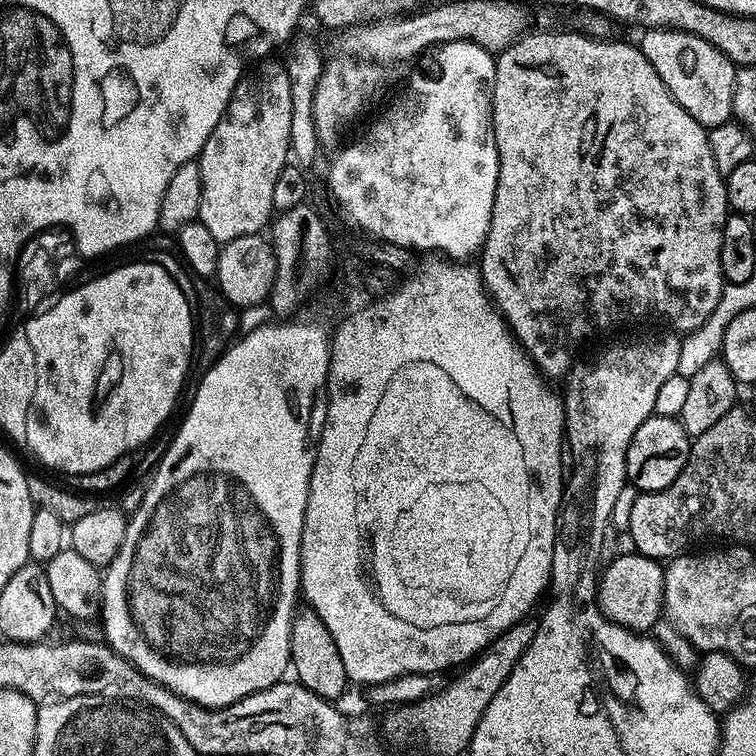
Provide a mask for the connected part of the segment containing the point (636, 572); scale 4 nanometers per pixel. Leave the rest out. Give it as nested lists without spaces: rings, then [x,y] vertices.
[[[639,554],[617,556],[599,573],[596,599],[606,619],[631,632],[651,633],[656,620],[661,619],[664,607],[664,568],[661,561]]]

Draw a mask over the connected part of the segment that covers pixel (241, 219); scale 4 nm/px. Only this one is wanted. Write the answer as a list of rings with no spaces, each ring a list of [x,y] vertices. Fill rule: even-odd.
[[[276,58],[261,59],[253,72],[241,76],[224,117],[198,157],[202,174],[198,220],[221,245],[269,227],[274,216],[274,181],[290,160],[290,78],[287,67],[272,59]]]

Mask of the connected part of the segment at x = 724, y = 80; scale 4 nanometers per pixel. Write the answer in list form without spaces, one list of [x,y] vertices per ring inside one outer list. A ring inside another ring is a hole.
[[[649,28],[638,40],[642,54],[658,70],[658,78],[666,82],[666,90],[674,94],[678,106],[706,129],[716,128],[733,119],[734,82],[737,65],[722,50],[689,32],[669,28]]]

